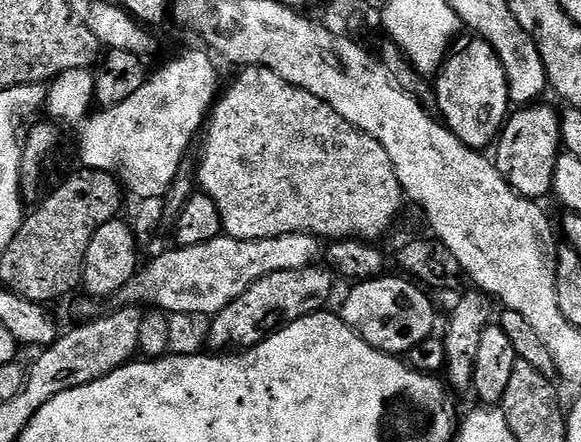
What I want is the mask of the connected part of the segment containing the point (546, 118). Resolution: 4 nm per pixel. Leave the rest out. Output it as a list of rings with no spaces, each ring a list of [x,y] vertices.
[[[525,104],[514,109],[506,118],[497,136],[495,165],[507,184],[519,196],[542,200],[550,197],[557,159],[562,153],[561,115],[542,104]]]

